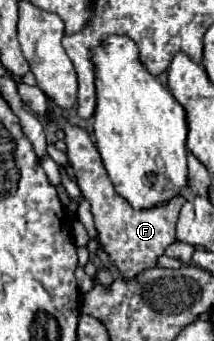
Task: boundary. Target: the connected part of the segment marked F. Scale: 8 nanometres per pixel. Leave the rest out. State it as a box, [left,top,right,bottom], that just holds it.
[17,83,191,279]

